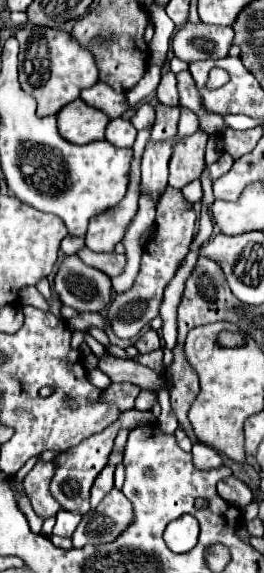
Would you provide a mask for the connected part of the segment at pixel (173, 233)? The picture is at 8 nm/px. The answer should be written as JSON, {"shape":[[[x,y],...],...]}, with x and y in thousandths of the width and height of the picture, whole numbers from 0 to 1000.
{"shape":[[[633,326],[602,358],[595,358],[595,414],[542,431],[527,476],[473,511],[443,511],[405,536],[405,560],[428,581],[458,592],[511,588],[580,553],[602,550],[602,529],[617,522],[617,504],[663,483],[670,459],[716,442],[716,428],[739,414],[739,382],[746,372],[731,361],[701,358],[701,344],[678,330]]]}

